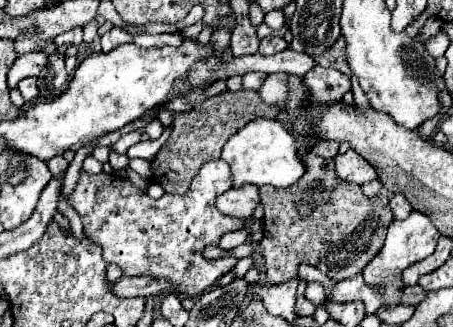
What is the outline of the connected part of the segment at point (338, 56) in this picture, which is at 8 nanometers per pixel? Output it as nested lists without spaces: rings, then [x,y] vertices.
[[[340,36],[340,40],[336,40],[336,44],[334,44],[328,52],[324,52],[324,56],[318,56],[318,58],[314,58],[314,60],[316,60],[318,66],[334,68],[334,70],[340,70],[340,72],[346,74],[346,76],[352,76],[352,70],[350,70],[348,62],[346,62],[344,50],[346,50],[346,42],[344,42],[344,38]]]

